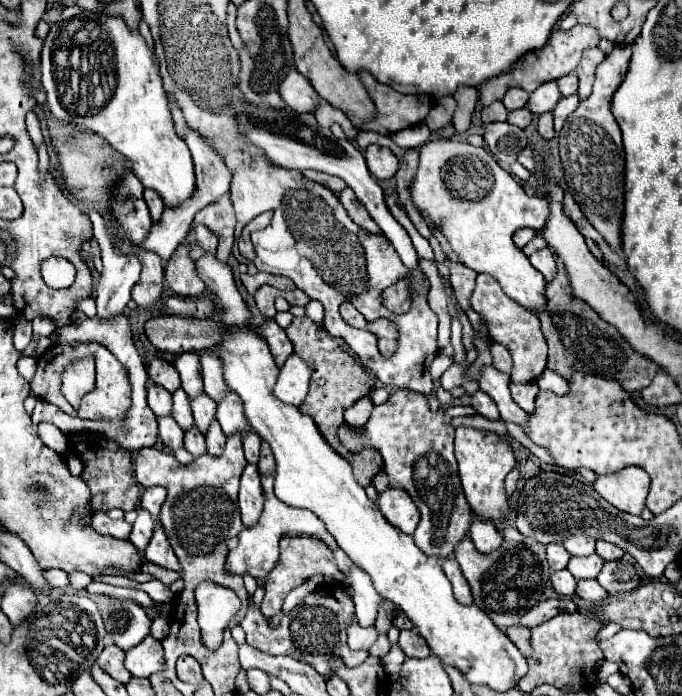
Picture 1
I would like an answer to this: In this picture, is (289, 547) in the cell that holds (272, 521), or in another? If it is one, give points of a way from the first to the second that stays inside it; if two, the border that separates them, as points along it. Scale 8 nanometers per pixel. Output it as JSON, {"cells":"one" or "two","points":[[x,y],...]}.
{"cells":"two","points":[[262,581],[267,577],[267,574],[272,572],[275,564],[279,561],[279,543],[284,537],[310,536],[318,538],[323,540],[332,551]]}

